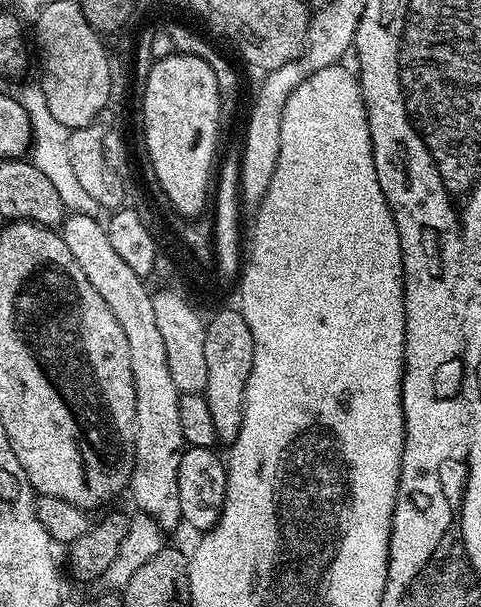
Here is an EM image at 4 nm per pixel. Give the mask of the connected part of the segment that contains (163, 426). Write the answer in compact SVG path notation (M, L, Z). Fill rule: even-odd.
M151 323L145 324L144 333L148 338L140 337L131 342L132 350L130 351L130 363L134 371L134 379L136 380L136 462L132 468L132 480L130 482L130 494L136 500L135 508L143 511L152 517L165 531L176 529L182 525L182 503L178 499L178 463L180 462L180 454L185 448L186 442L182 435L182 423L178 419L178 403L180 402L181 392L174 387L174 383L170 379L170 371L166 367L166 347L162 344L162 335L158 335L158 327Z

